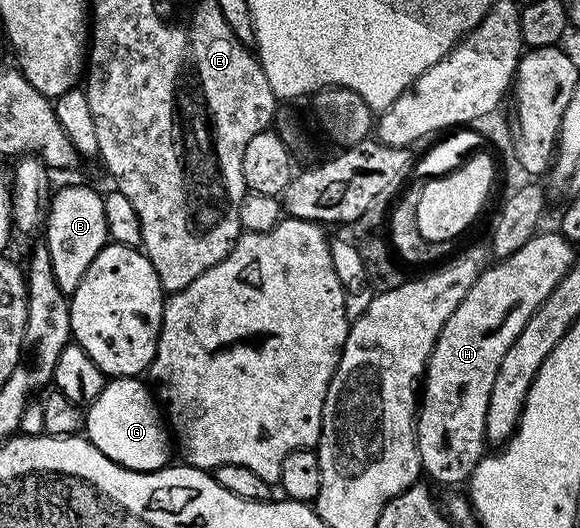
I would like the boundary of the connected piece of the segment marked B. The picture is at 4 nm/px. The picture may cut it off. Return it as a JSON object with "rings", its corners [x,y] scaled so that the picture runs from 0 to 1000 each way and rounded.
{"rings":[[[116,350],[110,358],[97,356],[78,396],[78,441],[79,434],[78,455],[84,491],[91,498],[91,521],[98,528],[98,544],[105,544],[109,555],[121,559],[129,553],[133,536],[147,521],[147,513],[153,513],[153,498],[160,498],[160,491],[167,491],[167,483],[188,456],[178,366],[172,360],[155,358],[150,350]]]}

